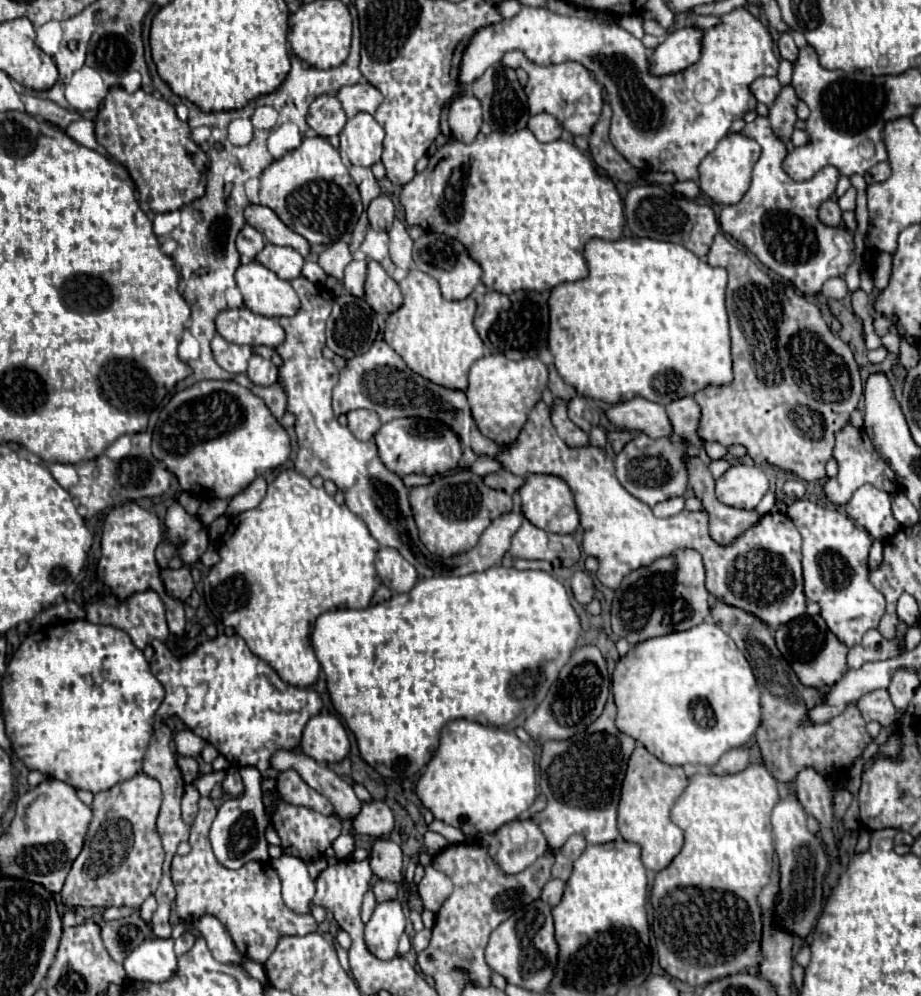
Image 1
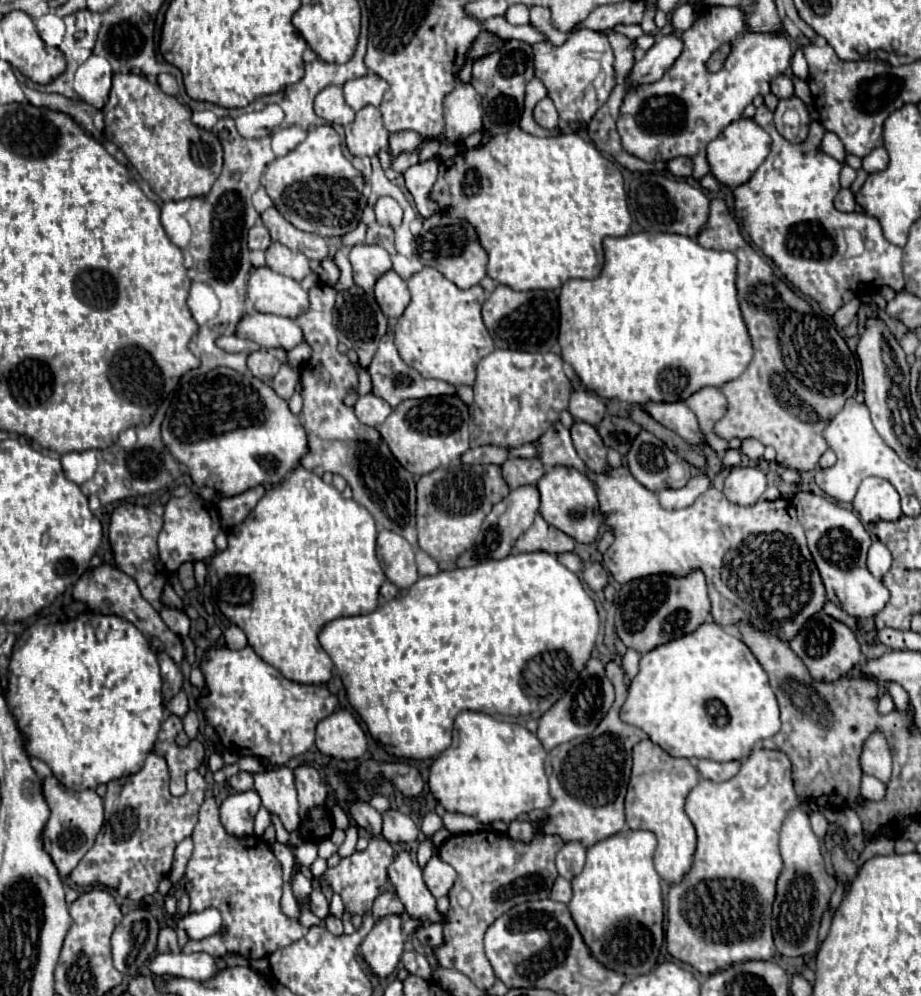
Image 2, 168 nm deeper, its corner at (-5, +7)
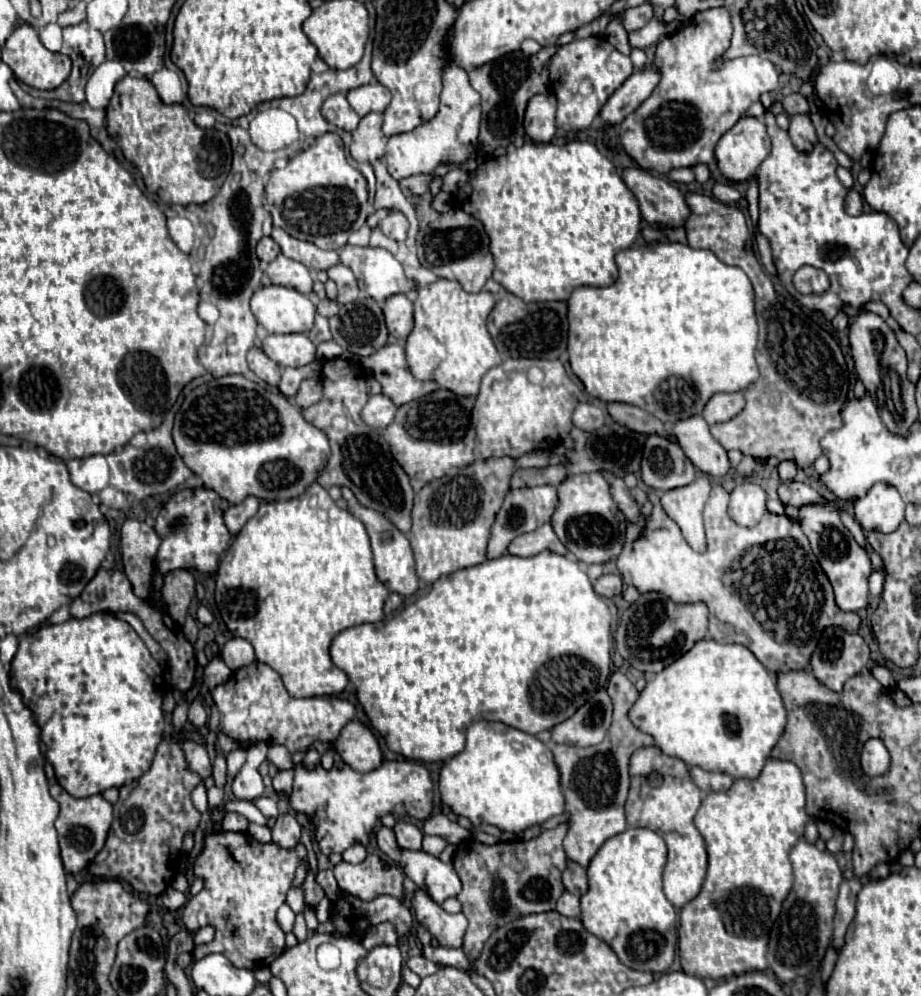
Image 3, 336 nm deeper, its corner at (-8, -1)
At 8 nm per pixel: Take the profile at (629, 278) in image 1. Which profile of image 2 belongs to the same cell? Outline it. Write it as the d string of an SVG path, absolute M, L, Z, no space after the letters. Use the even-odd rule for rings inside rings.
M638 232L638 234L626 234L620 238L604 238L604 268L602 274L596 280L568 280L558 296L558 308L560 308L560 332L558 332L558 344L562 348L562 360L568 362L582 384L596 392L600 398L618 398L632 404L644 404L650 400L656 402L678 402L686 400L694 392L698 392L704 386L720 386L730 380L736 380L750 364L752 360L752 344L748 330L744 326L738 298L736 298L736 256L732 252L718 252L718 250L706 250L696 240L680 234L670 232Z

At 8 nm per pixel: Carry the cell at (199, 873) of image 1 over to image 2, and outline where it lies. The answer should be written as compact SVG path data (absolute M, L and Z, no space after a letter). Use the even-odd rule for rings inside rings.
M210 796L204 800L202 808L200 808L200 818L198 824L192 832L192 840L194 840L194 852L188 860L186 866L186 874L184 874L184 888L186 892L190 890L190 912L202 912L204 908L216 908L222 914L224 926L226 926L226 934L220 940L220 946L204 946L204 940L198 948L198 944L194 948L184 948L184 952L210 952L212 956L224 956L226 952L236 952L242 954L244 958L252 960L252 958L266 958L272 952L286 948L288 944L300 940L302 936L302 926L294 920L264 920L266 918L274 918L278 914L280 908L280 862L274 858L270 846L260 838L246 838L246 840L236 840L232 836L226 834L224 826L220 824L218 818L218 804L216 800Z

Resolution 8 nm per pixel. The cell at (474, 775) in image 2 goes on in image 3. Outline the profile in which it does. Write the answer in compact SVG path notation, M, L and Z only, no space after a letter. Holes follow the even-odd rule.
M477 720L467 728L465 750L441 768L439 794L457 816L469 818L473 826L493 824L513 834L565 812L559 768L551 750L535 736L503 722Z

